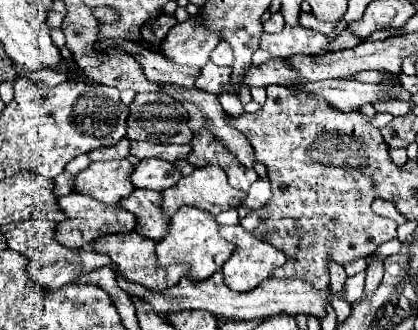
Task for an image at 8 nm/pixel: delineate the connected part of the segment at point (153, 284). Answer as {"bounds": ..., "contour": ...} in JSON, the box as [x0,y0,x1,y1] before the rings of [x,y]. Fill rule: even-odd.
{"bounds":[94,232,186,290],"contour":[[[126,232],[126,234],[114,234],[114,236],[102,236],[100,240],[96,240],[94,250],[98,250],[100,254],[106,254],[112,258],[116,270],[130,282],[136,282],[148,290],[164,290],[172,284],[176,284],[186,268],[182,268],[182,264],[172,264],[170,268],[156,268],[154,264],[154,240],[146,240],[144,236],[138,236],[138,232]]]}

